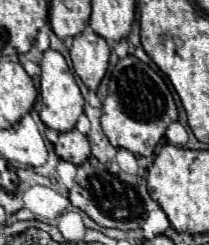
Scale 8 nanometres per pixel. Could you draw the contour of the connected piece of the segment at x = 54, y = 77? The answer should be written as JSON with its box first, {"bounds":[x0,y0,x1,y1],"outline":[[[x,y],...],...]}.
{"bounds":[41,49,83,133],"outline":[[[47,49],[41,57],[41,101],[43,101],[43,109],[41,109],[41,121],[59,131],[59,133],[65,133],[65,131],[71,131],[79,119],[79,115],[83,113],[83,95],[79,91],[79,85],[73,77],[73,71],[69,69],[65,57],[59,53],[59,51],[53,51],[53,49]]]}

